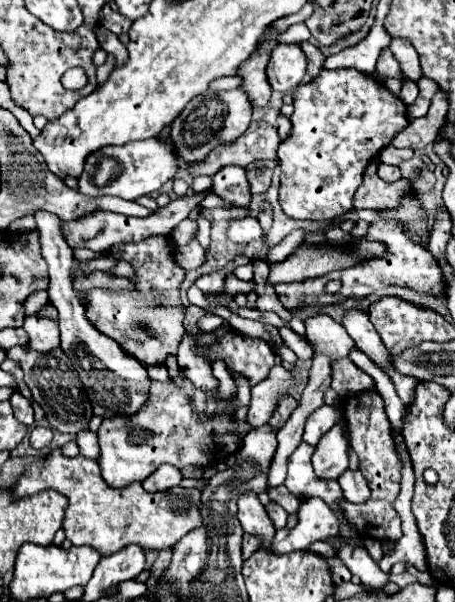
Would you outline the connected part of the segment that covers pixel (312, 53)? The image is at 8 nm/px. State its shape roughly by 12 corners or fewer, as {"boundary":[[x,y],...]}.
{"boundary":[[302,43],[308,57],[308,75],[324,69],[326,57],[316,45]]}

